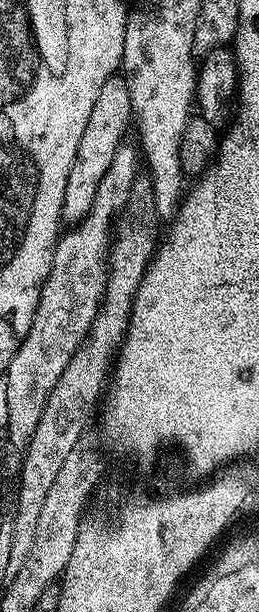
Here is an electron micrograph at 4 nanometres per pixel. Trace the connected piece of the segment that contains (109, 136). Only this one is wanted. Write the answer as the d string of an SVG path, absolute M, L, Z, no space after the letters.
M115 75L100 87L100 95L96 95L96 104L88 114L88 124L84 127L84 135L80 135L80 147L76 147L76 159L72 159L72 171L68 171L68 187L64 187L64 203L62 204L62 220L73 227L83 221L92 211L96 203L96 195L100 191L100 183L108 167L112 167L112 159L116 159L116 151L127 140L126 132L131 132L132 95L128 95L128 83L125 76Z

